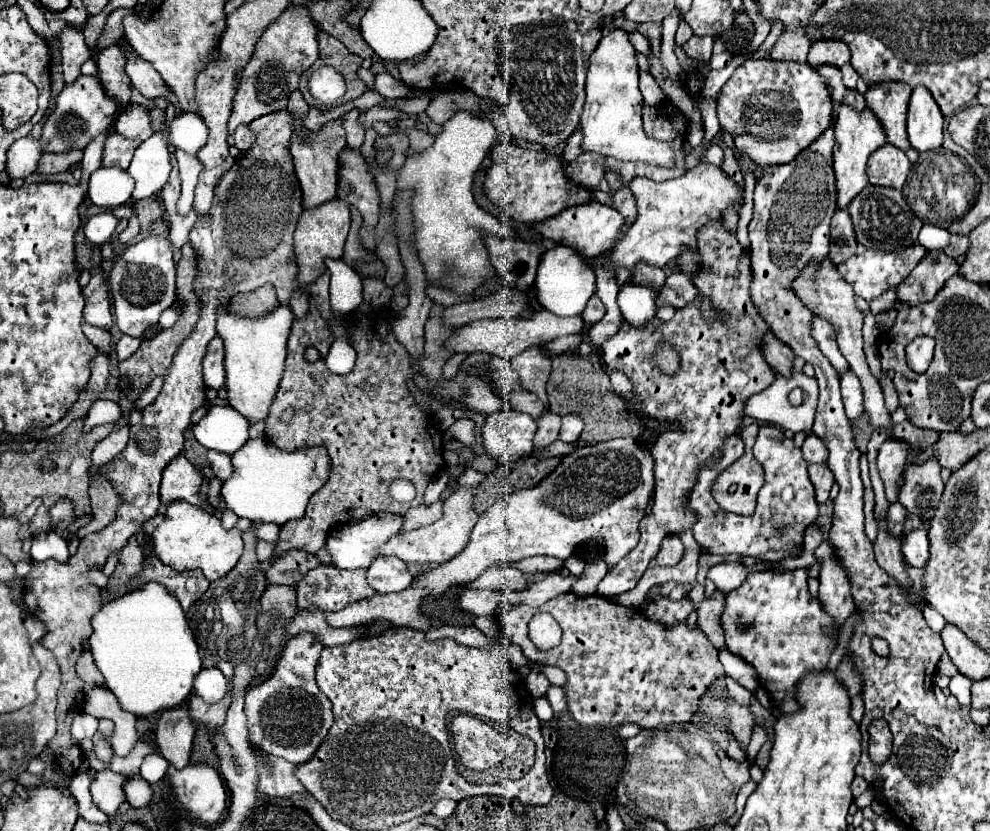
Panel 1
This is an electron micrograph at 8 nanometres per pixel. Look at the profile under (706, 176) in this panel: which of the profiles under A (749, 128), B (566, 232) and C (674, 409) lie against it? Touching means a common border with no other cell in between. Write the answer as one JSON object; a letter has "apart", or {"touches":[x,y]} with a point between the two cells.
{"A":"apart","B":{"touches":[614,244]},"C":{"touches":[703,227]}}

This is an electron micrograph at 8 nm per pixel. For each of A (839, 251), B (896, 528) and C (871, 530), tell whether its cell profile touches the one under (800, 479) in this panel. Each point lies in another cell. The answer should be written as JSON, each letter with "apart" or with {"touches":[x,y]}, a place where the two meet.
{"A":"apart","B":"apart","C":"apart"}

